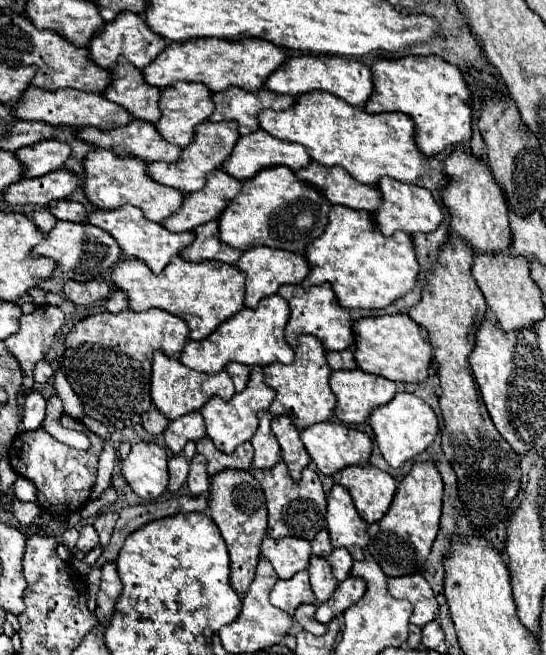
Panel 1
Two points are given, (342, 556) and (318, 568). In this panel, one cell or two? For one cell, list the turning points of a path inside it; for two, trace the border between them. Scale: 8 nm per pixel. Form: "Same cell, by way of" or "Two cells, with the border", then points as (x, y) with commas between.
Two cells, with the border (327, 558), (327, 561), (331, 564), (333, 575), (335, 576), (335, 579), (337, 579), (338, 582)

